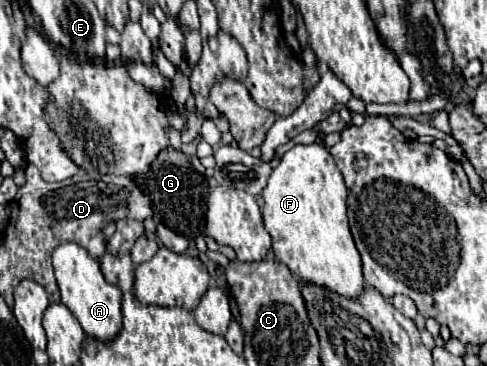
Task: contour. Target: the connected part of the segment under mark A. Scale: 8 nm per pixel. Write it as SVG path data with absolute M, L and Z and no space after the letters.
M74 242L60 244L52 254L52 264L62 294L62 304L70 308L70 312L76 316L84 332L92 338L112 340L122 330L122 312L120 312L122 290L106 282L98 260L94 260L80 244Z

